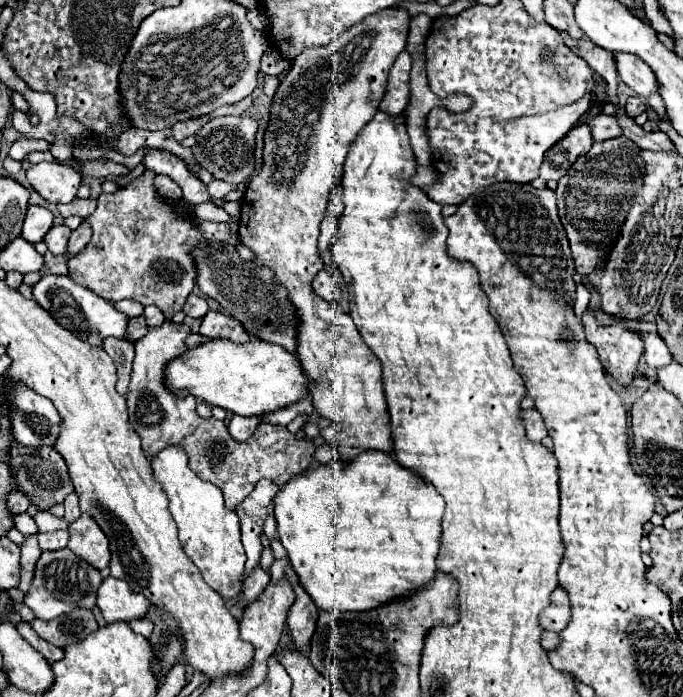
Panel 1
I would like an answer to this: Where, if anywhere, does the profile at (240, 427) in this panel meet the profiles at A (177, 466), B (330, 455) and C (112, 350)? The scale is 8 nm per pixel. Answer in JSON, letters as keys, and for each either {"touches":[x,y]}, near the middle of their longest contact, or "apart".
{"A":"apart","B":"apart","C":"apart"}

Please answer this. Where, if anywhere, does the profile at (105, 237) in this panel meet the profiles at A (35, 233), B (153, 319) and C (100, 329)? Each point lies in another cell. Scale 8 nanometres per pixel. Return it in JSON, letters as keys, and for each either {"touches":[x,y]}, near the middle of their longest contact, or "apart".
{"A":"apart","B":{"touches":[158,308]},"C":{"touches":[89,289]}}

